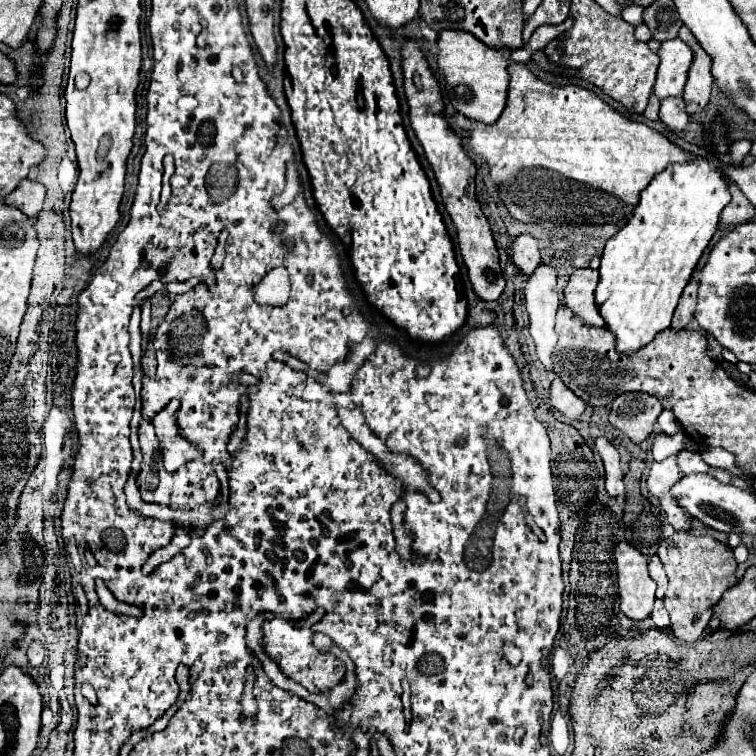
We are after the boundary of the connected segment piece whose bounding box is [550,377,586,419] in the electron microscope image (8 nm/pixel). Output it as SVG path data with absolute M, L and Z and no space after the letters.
M558 377L552 381L550 387L550 405L568 419L578 419L586 409L586 403L580 397L576 397Z

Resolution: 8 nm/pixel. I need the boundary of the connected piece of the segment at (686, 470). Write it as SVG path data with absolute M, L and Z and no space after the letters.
M682 449L678 455L676 455L676 463L680 467L680 471L684 475L690 475L690 473L708 473L710 467L702 461L702 457L696 453L696 451L688 451L688 449Z

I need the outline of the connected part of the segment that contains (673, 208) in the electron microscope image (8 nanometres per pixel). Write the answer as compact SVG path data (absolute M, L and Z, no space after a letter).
M698 159L694 163L672 163L662 173L658 173L650 185L642 191L640 203L634 209L632 219L608 239L602 263L600 263L600 281L596 287L596 305L602 315L606 329L616 339L616 349L620 353L636 353L642 347L650 345L656 333L670 327L672 313L678 305L678 299L688 285L692 271L702 257L708 241L718 229L720 211L730 203L728 179L720 167L710 159Z

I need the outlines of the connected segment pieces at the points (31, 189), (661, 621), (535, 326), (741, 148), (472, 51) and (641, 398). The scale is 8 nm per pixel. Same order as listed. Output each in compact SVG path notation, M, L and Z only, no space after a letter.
M26 179L4 201L14 205L14 207L18 207L22 213L26 213L28 217L34 219L40 213L42 205L44 205L44 197L46 197L44 185Z
M656 599L654 603L654 611L652 611L652 621L658 629L668 629L670 627L670 619L668 619L668 611L664 609L664 601L662 599Z
M548 263L538 265L538 269L526 279L524 287L526 311L530 317L530 335L536 343L536 353L542 365L552 371L552 349L556 345L554 317L560 307L556 291L556 269Z
M742 139L742 141L734 141L734 143L730 143L728 157L730 157L732 165L736 165L736 167L742 165L744 157L746 157L748 151L750 151L750 145L752 145L752 141L748 141L748 139Z
M444 29L438 33L438 69L444 75L444 99L450 103L458 113L470 119L478 119L482 123L494 123L504 105L506 105L506 91L508 91L508 59L510 49L494 49L486 47L478 37L466 31L452 31Z
M622 393L612 401L610 423L640 445L654 431L654 423L662 411L662 403L650 393Z

